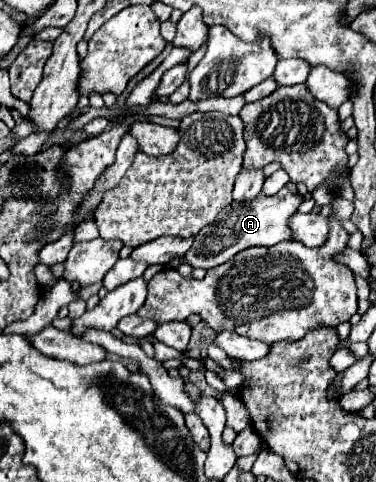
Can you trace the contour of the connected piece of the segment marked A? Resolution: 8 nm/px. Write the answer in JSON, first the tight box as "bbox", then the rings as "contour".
{"bbox":[186,187,304,269],"contour":[[[286,187],[280,189],[276,195],[256,195],[248,203],[232,203],[226,209],[222,209],[212,225],[206,225],[200,229],[200,233],[194,235],[194,245],[186,253],[186,263],[192,267],[212,269],[226,261],[230,261],[236,253],[242,249],[254,247],[254,245],[276,245],[280,241],[292,241],[292,231],[288,227],[290,217],[298,211],[300,203],[304,201],[302,195],[288,191]]]}

